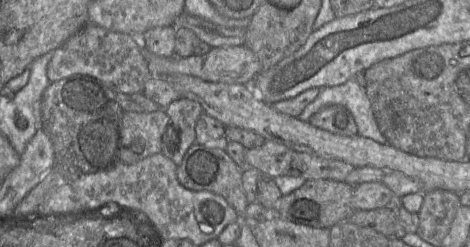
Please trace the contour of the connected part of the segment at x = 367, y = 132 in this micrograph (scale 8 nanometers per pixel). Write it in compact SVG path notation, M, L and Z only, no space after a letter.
M351 78L338 86L321 88L316 99L305 107L298 118L302 121L309 121L313 114L330 105L344 106L352 113L358 135L370 138L380 144L389 144L379 129L366 89L357 78Z

